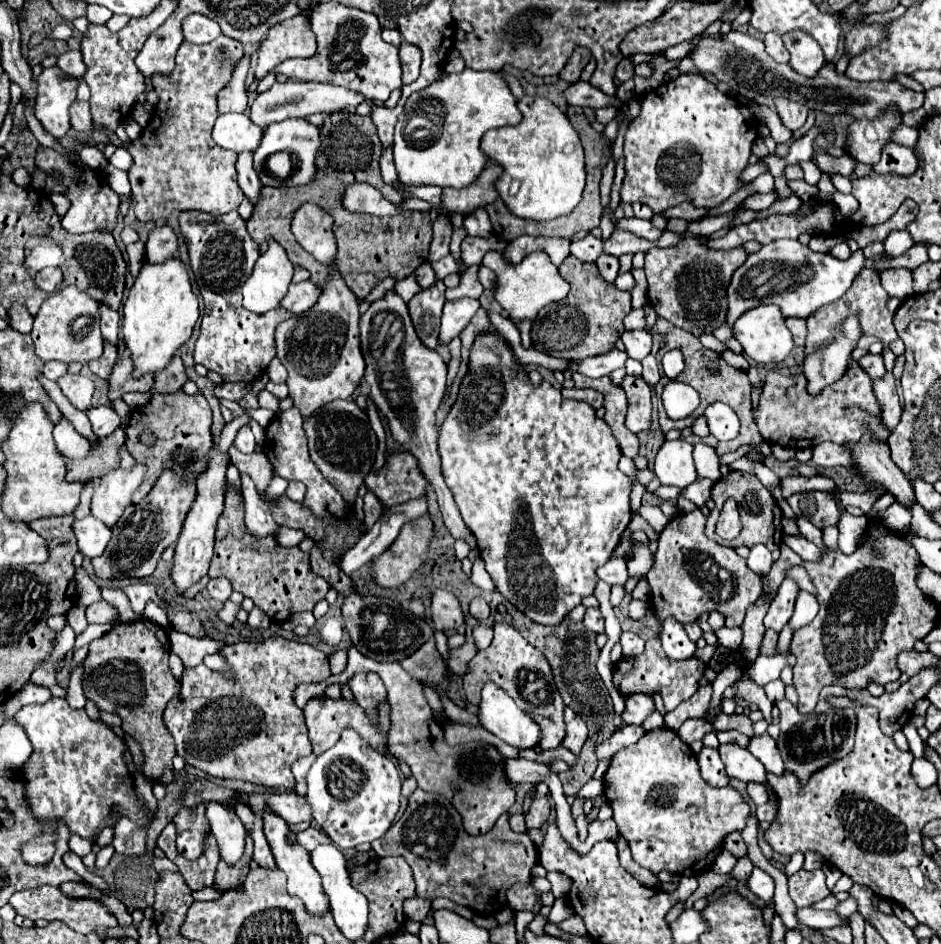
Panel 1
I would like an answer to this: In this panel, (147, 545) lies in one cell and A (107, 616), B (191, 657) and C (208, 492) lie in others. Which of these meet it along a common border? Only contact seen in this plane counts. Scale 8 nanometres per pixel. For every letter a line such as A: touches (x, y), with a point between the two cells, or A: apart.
A: apart
B: apart
C: touches (187, 513)

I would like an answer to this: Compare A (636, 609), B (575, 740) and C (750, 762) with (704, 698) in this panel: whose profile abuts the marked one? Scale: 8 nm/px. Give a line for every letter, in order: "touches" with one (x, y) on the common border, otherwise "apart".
A: apart
B: apart
C: apart

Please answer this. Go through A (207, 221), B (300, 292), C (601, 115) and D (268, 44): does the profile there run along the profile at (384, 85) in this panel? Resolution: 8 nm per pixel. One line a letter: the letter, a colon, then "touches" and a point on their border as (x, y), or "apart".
A: apart
B: apart
C: apart
D: touches (302, 57)

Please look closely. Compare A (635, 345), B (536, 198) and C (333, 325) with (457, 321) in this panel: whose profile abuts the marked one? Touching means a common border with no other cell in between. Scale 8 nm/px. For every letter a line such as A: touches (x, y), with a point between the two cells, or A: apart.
A: apart
B: apart
C: apart

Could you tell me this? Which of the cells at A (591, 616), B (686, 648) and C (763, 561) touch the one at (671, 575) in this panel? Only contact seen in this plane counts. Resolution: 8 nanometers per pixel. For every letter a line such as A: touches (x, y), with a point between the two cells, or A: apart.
A: apart
B: touches (668, 618)
C: touches (751, 569)

